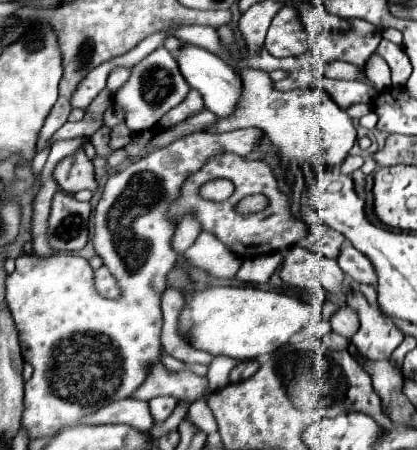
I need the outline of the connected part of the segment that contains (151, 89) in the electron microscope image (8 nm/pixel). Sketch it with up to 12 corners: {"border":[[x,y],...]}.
{"border":[[157,49],[115,99],[133,133],[153,129],[191,91],[175,57]]}

